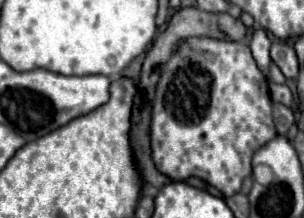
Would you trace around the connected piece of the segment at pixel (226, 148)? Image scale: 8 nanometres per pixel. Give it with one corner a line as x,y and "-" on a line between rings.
188,38
170,56
156,86
156,98
150,120
150,148
158,172
186,180
196,176
218,188
224,196
238,194
242,180
252,172
252,154
276,136
272,122
272,102
268,80
258,68
250,46
218,38

